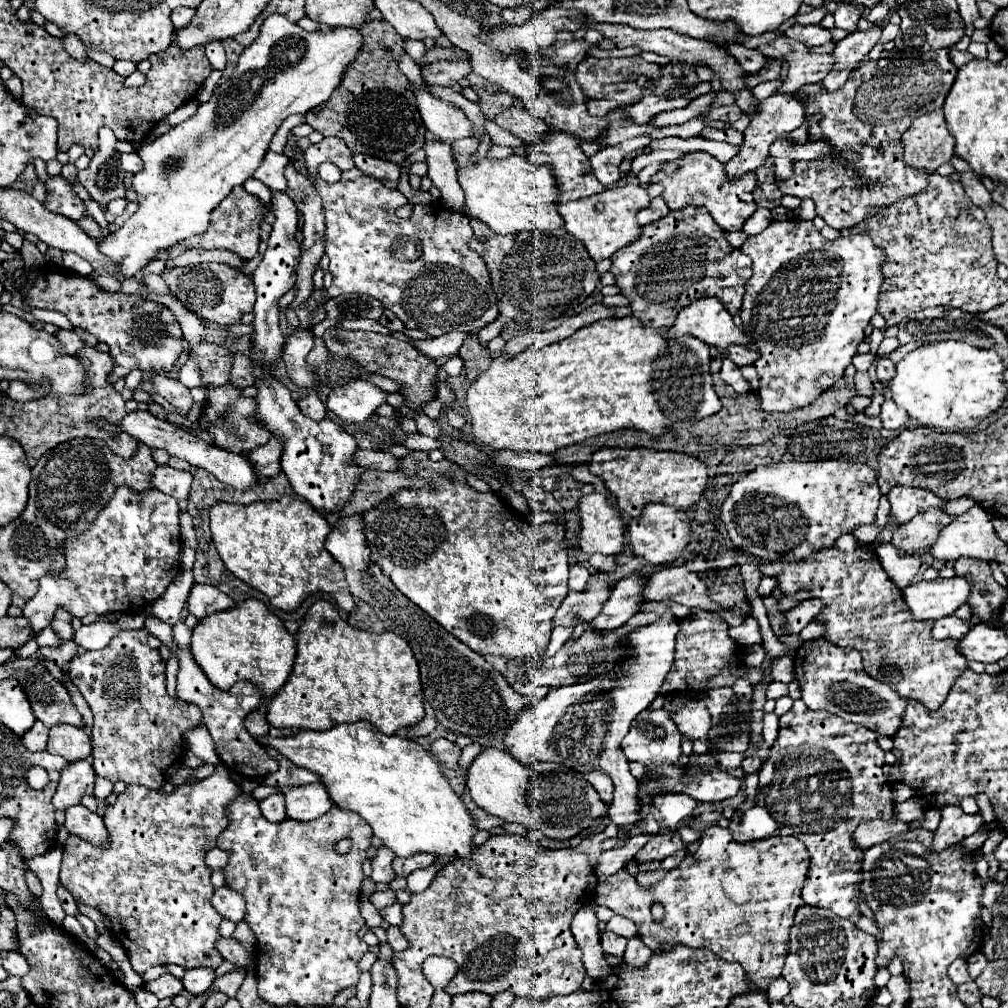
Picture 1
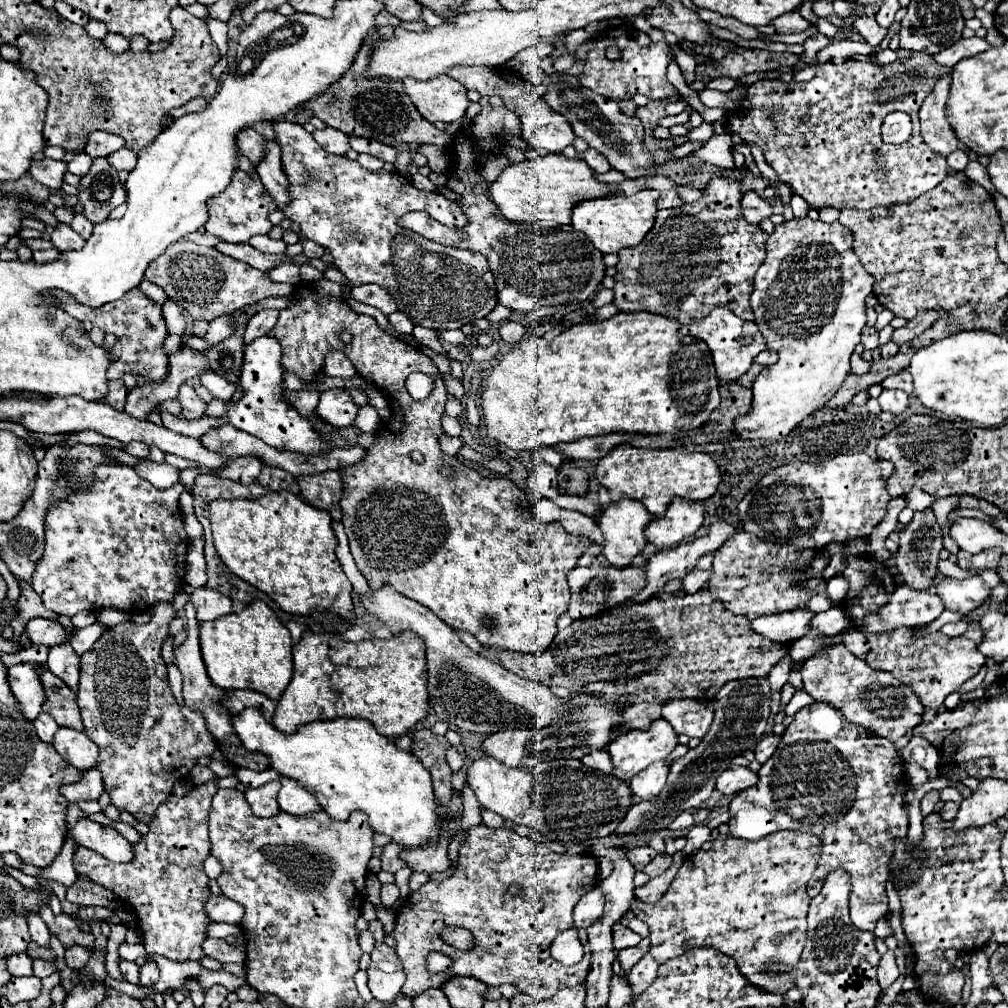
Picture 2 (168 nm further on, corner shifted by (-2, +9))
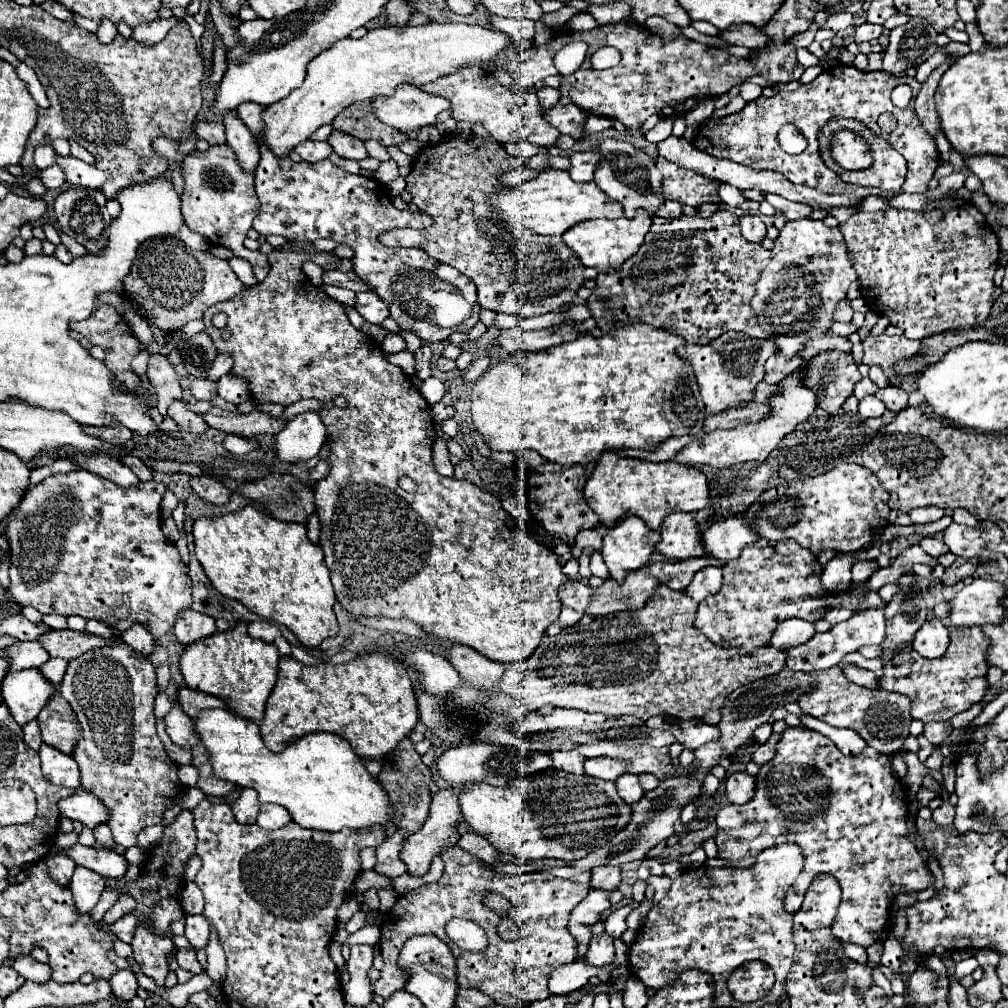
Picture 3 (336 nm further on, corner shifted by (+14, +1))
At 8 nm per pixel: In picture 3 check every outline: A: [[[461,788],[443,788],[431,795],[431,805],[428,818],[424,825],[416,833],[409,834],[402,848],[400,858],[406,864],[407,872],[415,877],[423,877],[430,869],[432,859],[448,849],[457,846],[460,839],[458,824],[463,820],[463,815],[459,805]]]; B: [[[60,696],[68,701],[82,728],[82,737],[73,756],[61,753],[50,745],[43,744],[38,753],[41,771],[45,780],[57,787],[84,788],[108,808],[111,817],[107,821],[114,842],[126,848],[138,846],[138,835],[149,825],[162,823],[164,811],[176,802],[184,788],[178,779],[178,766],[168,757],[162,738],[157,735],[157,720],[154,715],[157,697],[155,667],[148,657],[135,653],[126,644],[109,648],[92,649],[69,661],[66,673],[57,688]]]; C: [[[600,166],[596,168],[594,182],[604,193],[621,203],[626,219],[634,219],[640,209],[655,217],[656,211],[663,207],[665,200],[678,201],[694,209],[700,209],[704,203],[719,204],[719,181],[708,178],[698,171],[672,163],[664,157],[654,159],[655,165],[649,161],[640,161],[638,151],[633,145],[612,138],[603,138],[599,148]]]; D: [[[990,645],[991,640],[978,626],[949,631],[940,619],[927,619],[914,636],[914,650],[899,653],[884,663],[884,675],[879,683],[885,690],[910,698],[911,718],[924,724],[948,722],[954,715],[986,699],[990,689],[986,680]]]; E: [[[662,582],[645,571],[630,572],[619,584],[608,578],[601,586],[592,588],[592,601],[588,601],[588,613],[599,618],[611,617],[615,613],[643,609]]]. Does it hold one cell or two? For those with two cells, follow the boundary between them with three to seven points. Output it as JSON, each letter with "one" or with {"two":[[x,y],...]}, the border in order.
{"A":"one","B":{"two":[[73,755],[79,770],[81,787]]},"C":{"two":[[655,164],[663,176],[662,192],[665,199]]},"D":{"two":[[950,631],[948,633],[947,648],[941,656],[926,658],[913,650]]},"E":"one"}

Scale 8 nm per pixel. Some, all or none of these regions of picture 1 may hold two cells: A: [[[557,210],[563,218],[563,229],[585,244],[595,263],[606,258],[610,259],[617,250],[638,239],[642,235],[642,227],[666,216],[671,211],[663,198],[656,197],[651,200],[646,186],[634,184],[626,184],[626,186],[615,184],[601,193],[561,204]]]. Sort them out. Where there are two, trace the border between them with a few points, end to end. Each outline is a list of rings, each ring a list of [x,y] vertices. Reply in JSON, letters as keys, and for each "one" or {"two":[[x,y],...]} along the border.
{"A":{"two":[[651,200],[635,216],[635,219],[642,226]]}}

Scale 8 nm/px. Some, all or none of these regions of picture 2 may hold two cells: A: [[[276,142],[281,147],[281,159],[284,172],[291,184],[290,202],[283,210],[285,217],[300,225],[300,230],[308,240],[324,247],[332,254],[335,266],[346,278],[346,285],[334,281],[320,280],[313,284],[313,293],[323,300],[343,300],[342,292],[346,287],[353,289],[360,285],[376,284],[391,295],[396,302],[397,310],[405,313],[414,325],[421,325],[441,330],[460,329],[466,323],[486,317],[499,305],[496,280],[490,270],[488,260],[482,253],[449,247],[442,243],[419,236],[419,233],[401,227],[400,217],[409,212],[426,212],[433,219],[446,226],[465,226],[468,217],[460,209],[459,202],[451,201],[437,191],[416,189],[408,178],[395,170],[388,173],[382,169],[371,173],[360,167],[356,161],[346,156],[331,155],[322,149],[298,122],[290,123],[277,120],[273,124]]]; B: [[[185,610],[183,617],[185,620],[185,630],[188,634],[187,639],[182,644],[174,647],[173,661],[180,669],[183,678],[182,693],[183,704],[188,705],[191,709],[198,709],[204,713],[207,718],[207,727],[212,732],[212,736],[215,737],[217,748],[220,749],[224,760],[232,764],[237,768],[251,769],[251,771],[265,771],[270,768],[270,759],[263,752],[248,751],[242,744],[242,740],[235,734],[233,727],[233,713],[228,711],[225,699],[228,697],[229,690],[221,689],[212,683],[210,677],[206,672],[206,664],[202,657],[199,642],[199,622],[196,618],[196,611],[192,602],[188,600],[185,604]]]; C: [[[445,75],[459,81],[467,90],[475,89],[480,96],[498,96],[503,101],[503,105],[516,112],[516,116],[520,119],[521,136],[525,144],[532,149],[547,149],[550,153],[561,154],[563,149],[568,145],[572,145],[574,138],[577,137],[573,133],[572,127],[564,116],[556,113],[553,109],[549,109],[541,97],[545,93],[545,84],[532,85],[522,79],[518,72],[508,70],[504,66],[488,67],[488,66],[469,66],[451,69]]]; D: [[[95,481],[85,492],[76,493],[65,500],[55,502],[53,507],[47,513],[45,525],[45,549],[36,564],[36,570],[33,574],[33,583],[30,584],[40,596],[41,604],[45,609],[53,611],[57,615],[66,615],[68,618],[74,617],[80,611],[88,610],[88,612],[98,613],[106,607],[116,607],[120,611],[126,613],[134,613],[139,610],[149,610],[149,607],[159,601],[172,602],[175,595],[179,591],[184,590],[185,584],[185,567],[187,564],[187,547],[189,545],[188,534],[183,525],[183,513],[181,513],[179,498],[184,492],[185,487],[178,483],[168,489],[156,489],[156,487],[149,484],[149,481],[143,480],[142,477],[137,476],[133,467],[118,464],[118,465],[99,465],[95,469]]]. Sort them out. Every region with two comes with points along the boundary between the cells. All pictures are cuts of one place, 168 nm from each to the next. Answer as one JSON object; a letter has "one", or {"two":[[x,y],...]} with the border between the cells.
{"A":"one","B":"one","C":"one","D":"one"}

